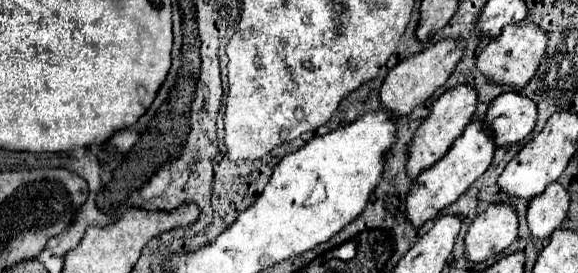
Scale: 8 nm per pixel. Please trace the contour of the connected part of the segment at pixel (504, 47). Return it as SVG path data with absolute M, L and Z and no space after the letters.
M534 23L528 25L510 25L502 29L502 35L486 45L486 49L476 59L476 69L496 85L510 85L510 87L524 87L536 73L540 65L540 57L546 49L546 33L536 27Z

